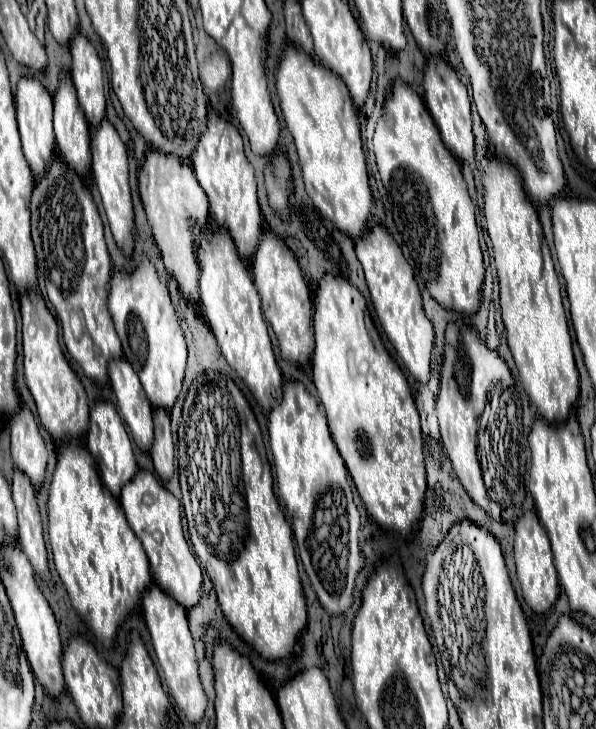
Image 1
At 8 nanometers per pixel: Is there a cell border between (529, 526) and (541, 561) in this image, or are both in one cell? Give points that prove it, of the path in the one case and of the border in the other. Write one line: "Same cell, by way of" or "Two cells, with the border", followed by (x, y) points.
Same cell, by way of (525, 538), (536, 556)

